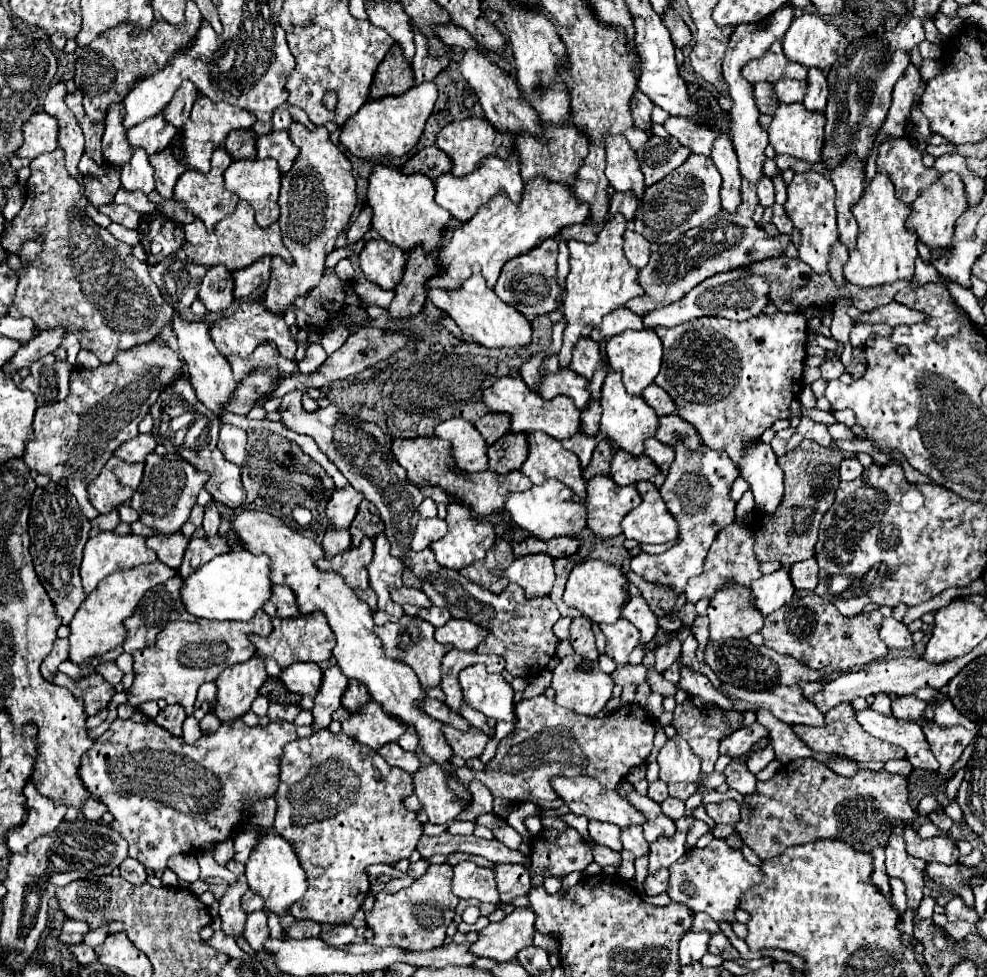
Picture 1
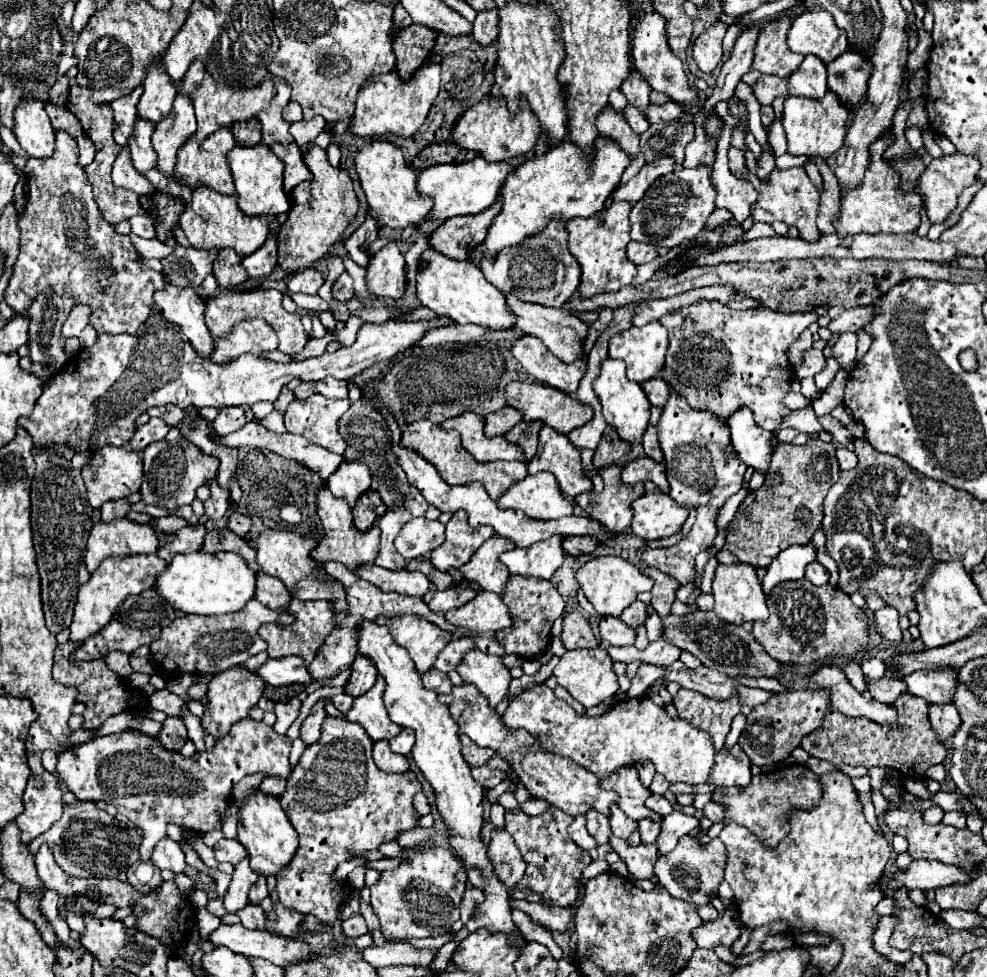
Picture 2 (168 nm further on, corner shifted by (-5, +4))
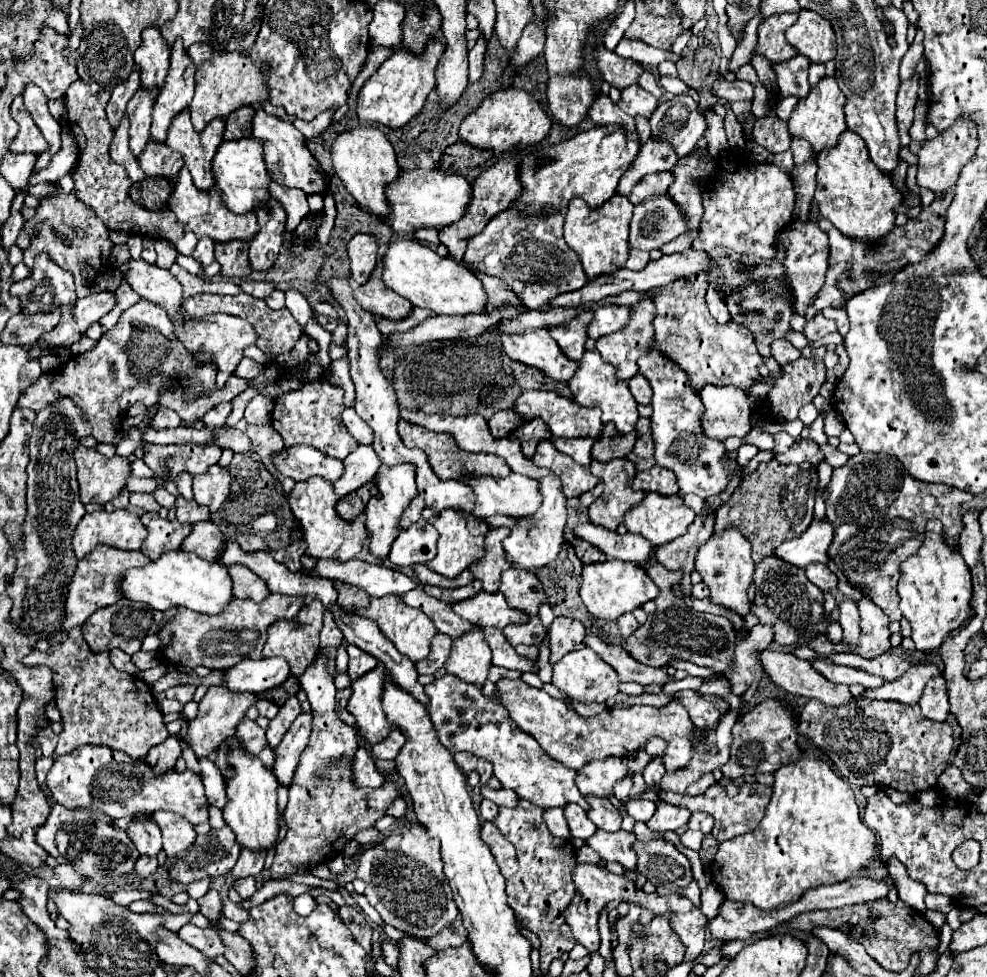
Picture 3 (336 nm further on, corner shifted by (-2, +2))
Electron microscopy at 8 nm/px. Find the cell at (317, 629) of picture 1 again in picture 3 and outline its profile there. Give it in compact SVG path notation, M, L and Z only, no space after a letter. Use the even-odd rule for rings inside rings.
M317 600L301 608L297 614L297 626L285 620L271 624L267 630L267 642L263 646L263 656L281 656L289 662L293 676L303 674L319 650L323 610L325 606L321 606Z

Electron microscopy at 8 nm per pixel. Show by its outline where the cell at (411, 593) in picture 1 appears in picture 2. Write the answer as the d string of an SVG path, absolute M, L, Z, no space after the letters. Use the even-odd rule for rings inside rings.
M362 564L354 568L354 574L362 580L372 582L382 592L400 592L408 596L424 596L430 588L428 578L422 572L408 572L406 568L400 570L386 570L376 564Z

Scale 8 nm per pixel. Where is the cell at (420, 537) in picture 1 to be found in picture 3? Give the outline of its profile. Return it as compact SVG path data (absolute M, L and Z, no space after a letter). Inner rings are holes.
M419 518L413 526L403 528L391 546L389 562L393 566L413 566L417 562L429 562L437 554L439 534L433 524Z

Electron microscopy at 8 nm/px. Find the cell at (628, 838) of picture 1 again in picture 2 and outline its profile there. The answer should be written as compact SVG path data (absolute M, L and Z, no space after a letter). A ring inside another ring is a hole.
M612 804L612 810L610 810L610 828L612 828L614 836L628 838L638 828L638 822L628 818L628 816L624 816L624 812L620 812L620 808L616 808Z

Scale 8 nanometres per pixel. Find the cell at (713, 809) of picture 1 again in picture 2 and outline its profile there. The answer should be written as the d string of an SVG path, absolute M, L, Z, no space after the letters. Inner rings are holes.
M708 802L708 804L702 808L702 812L704 812L704 816L706 816L708 820L712 820L712 822L720 822L722 816L724 816L724 808L720 808L720 804L712 804L712 802Z

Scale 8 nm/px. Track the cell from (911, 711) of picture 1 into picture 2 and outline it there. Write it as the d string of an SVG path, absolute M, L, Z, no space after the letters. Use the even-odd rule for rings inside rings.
M882 676L874 682L866 682L866 688L870 690L872 698L884 704L892 704L900 694L904 694L904 682L896 676Z

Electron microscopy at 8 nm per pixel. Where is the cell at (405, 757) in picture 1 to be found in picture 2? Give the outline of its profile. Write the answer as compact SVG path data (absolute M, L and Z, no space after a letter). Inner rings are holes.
M378 740L378 742L374 742L372 756L374 756L374 764L376 764L382 772L386 772L386 774L406 772L406 770L410 768L408 758L396 756L396 754L388 748L388 740Z

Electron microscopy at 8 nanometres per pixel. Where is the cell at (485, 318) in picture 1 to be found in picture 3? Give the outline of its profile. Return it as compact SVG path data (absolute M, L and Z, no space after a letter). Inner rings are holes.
M397 240L389 246L387 254L383 256L383 262L385 262L383 282L397 294L405 296L417 308L427 308L433 314L447 316L485 312L487 294L481 286L481 280L475 276L473 270L455 262L453 258L447 256L443 258L437 252L413 240Z

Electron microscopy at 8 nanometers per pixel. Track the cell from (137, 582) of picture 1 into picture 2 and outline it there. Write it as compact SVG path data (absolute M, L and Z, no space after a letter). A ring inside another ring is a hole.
M132 554L132 556L110 556L106 558L90 576L86 584L80 586L76 606L74 606L74 620L70 624L70 640L72 642L84 642L88 636L96 634L108 620L112 620L112 614L120 608L126 596L140 594L148 588L152 588L152 580L164 570L166 560L162 560L156 554Z

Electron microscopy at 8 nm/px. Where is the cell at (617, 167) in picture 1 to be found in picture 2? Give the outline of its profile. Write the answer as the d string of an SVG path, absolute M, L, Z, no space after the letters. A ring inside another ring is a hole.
M612 106L604 108L600 112L600 116L596 118L596 128L600 132L600 136L608 136L612 140L616 140L620 144L620 148L624 152L628 152L632 158L638 154L638 134L630 128L630 124L626 122L626 118L616 112Z

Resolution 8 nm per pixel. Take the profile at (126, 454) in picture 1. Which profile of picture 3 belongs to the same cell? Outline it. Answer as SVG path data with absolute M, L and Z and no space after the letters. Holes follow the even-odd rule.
M161 408L155 418L149 422L149 428L155 430L165 430L165 428L177 428L179 426L179 414L169 408Z

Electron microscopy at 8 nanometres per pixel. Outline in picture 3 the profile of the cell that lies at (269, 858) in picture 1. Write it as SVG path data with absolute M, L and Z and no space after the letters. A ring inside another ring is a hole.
M229 742L229 764L235 768L231 780L227 780L227 806L223 808L223 818L235 832L237 844L247 850L269 852L279 838L279 808L277 808L277 776L263 766L263 762L241 750L237 742Z

